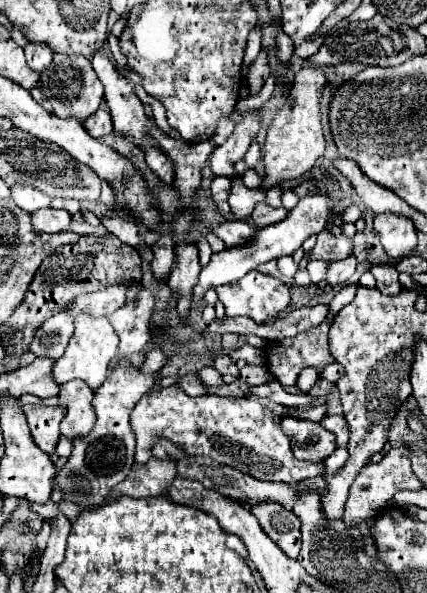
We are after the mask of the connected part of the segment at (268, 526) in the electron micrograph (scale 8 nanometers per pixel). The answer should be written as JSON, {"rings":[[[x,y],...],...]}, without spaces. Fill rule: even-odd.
{"rings":[[[263,502],[251,508],[263,532],[289,556],[297,558],[301,550],[301,520],[277,502]]]}

